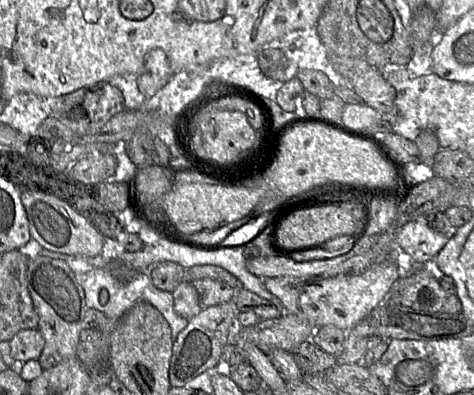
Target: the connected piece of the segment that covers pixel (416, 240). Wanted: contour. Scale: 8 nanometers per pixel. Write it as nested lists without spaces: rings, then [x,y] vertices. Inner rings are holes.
[[[425,219],[409,221],[396,233],[397,244],[416,265],[431,265],[448,240],[448,235],[432,230]]]

